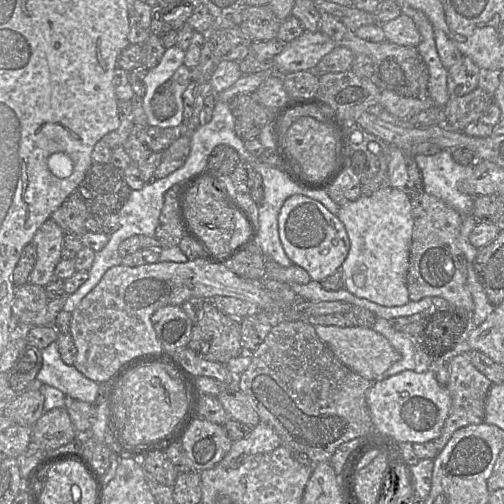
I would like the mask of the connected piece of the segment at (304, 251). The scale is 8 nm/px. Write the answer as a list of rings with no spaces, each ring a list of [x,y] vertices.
[[[292,195],[281,207],[278,225],[286,255],[294,265],[306,270],[313,281],[321,283],[341,269],[350,249],[350,239],[342,221],[323,204],[305,195]]]

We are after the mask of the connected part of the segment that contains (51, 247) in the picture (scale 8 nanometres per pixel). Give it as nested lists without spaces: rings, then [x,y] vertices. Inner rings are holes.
[[[52,218],[47,219],[35,232],[32,243],[36,247],[37,260],[29,275],[29,283],[45,287],[54,279],[54,270],[60,259],[62,259],[62,245],[64,232]]]

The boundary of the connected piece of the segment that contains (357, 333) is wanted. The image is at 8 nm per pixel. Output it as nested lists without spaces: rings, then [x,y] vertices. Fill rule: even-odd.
[[[324,325],[314,327],[320,340],[330,348],[342,364],[370,381],[378,381],[378,377],[401,358],[400,353],[391,346],[389,341],[372,328]]]

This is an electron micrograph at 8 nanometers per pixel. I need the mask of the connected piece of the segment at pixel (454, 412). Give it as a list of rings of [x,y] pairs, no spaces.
[[[464,355],[455,356],[450,362],[450,378],[446,388],[451,397],[451,406],[441,434],[434,441],[438,453],[445,447],[451,436],[458,429],[484,422],[485,401],[492,382],[478,371]]]

